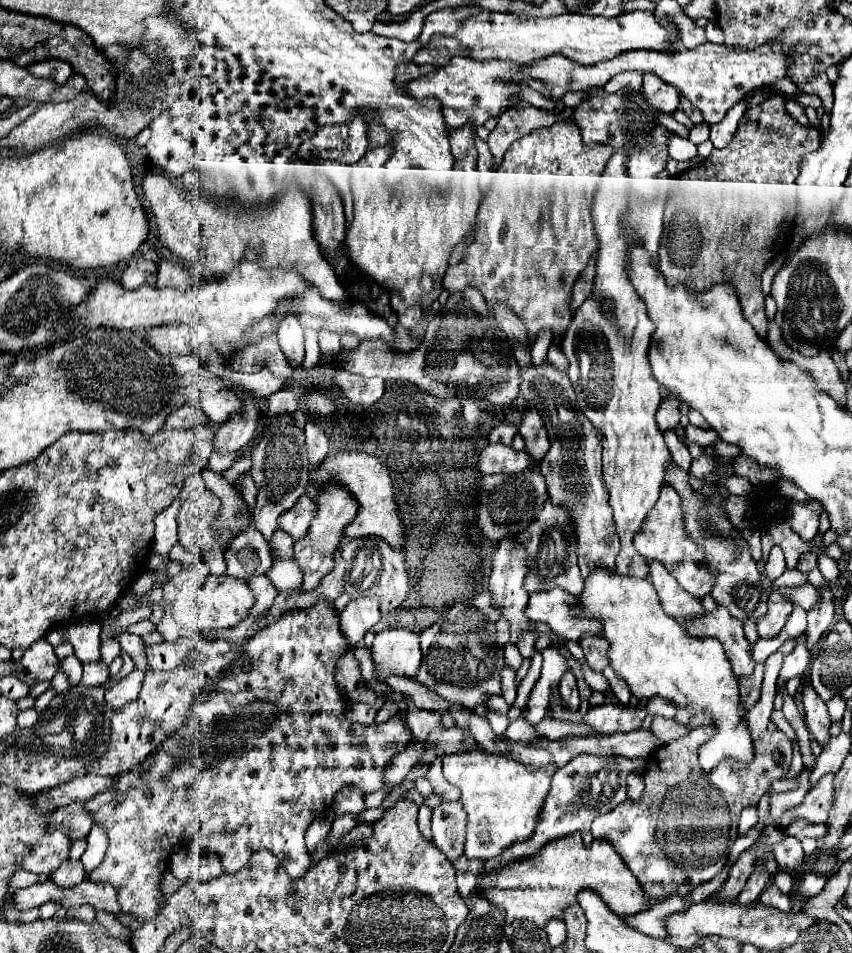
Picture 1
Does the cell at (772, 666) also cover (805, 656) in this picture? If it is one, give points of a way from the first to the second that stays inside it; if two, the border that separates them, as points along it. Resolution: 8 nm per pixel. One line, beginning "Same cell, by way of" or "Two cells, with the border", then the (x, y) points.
Two cells, with the border (779, 685), (777, 681), (784, 658), (786, 658), (787, 655), (790, 655), (795, 650), (795, 647), (798, 644)

